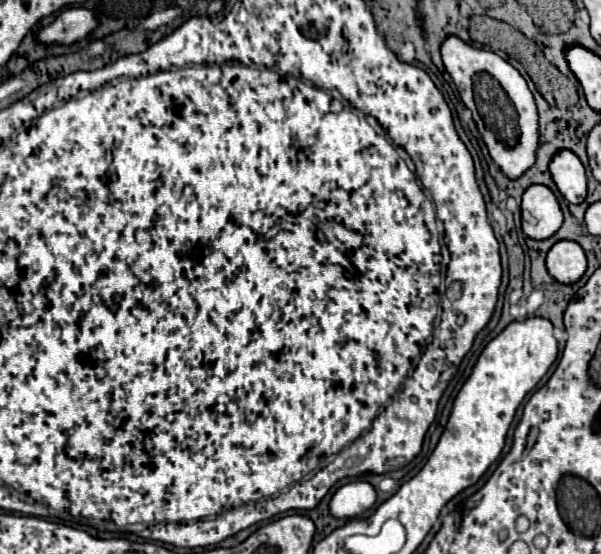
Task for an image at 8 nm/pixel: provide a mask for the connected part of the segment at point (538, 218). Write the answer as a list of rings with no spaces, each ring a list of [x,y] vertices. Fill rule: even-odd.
[[[531,186],[523,194],[523,234],[533,240],[551,238],[563,224],[563,212],[559,202],[547,186]]]

